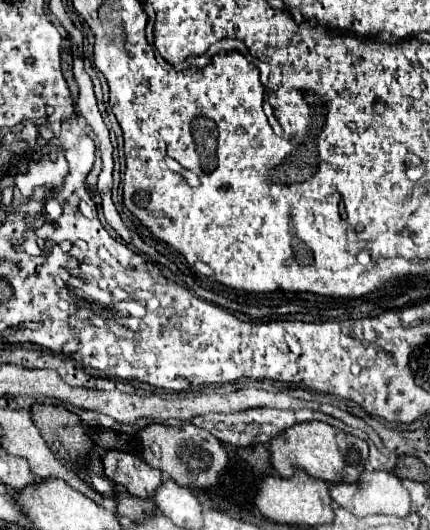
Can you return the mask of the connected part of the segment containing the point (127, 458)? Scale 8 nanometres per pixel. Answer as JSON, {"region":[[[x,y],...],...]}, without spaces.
{"region":[[[110,449],[104,453],[102,463],[106,477],[136,497],[152,497],[162,483],[162,473],[132,453]]]}

